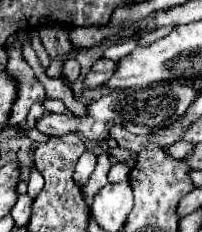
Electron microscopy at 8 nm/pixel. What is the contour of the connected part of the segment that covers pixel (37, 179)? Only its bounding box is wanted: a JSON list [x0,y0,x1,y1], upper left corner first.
[28,163,44,199]

